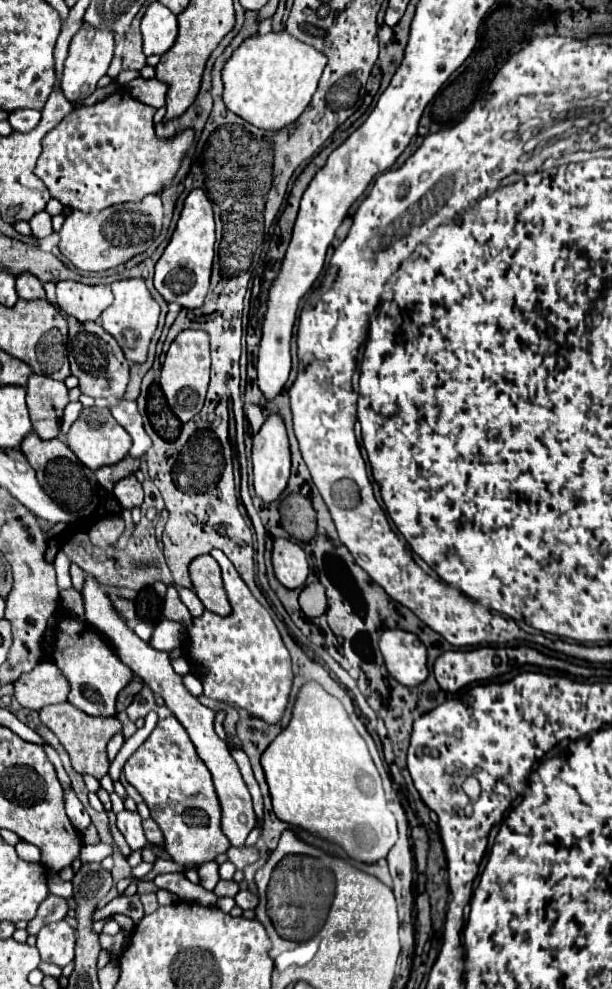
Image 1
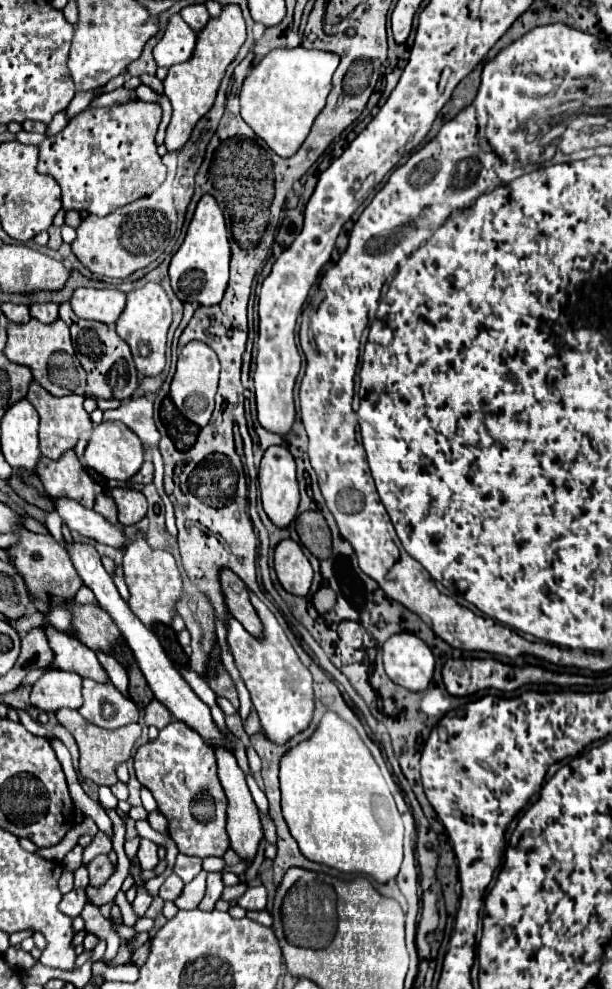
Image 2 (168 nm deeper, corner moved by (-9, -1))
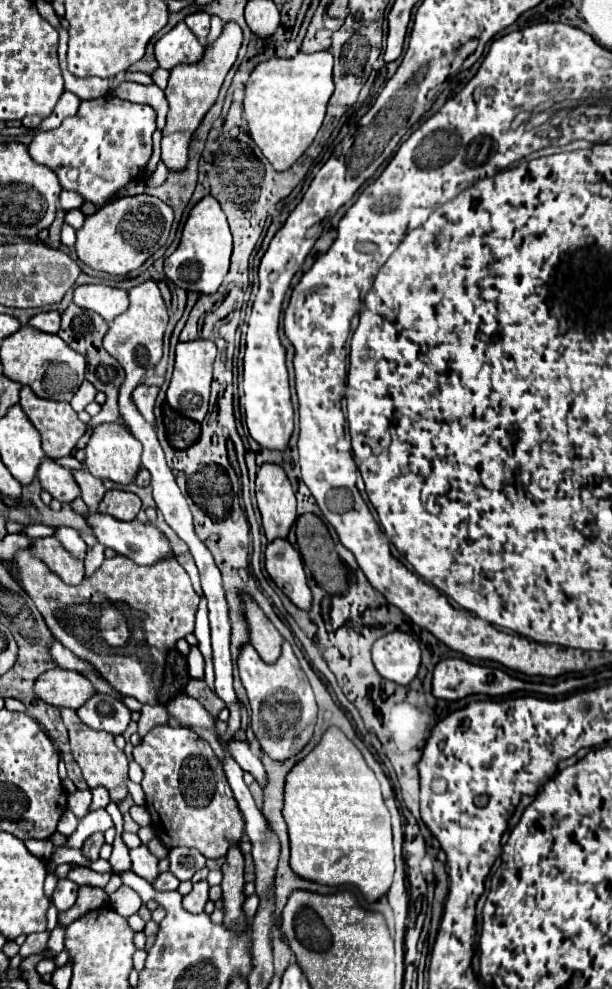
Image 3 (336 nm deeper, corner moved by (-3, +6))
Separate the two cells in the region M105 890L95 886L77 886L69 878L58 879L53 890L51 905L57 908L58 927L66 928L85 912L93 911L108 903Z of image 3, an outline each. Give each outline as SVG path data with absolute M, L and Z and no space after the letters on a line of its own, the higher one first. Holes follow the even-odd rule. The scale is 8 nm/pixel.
M69 878L58 879L57 886L53 890L51 905L55 906L59 913L67 911L77 900L79 888L80 886Z
M80 886L74 905L67 911L58 913L58 927L66 928L70 923L79 919L79 916L101 907L101 905L108 903L108 900L109 896L100 887Z

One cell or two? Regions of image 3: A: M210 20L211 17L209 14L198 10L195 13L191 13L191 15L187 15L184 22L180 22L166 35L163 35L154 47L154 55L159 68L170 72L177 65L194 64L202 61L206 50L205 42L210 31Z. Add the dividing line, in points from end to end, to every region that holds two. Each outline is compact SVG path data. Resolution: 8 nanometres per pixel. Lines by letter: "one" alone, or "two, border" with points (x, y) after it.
A: two, border (184, 21), (196, 39), (204, 46)

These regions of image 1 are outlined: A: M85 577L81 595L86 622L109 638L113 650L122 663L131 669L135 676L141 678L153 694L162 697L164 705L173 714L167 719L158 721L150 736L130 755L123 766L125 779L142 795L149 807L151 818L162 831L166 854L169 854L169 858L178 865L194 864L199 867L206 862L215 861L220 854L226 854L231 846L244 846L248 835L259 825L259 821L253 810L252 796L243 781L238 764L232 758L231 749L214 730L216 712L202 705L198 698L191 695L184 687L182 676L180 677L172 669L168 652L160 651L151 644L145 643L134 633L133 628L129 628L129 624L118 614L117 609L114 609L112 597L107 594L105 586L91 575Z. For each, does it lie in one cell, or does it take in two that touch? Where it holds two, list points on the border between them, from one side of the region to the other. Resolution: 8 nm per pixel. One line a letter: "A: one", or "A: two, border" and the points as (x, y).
A: two, border (173, 715), (187, 733), (199, 758), (210, 773), (221, 810), (221, 832), (231, 845)

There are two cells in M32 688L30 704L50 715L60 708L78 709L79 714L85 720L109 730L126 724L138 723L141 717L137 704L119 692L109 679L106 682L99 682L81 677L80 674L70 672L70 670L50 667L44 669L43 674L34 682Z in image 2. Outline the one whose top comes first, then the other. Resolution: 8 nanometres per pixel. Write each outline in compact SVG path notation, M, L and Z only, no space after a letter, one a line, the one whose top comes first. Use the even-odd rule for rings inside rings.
M46 668L32 688L30 704L50 715L60 708L79 709L83 704L82 677L70 670Z
M82 677L82 697L83 704L79 707L78 712L95 726L114 730L126 724L138 723L140 720L141 711L137 704L119 692L109 679L106 682L99 682Z

